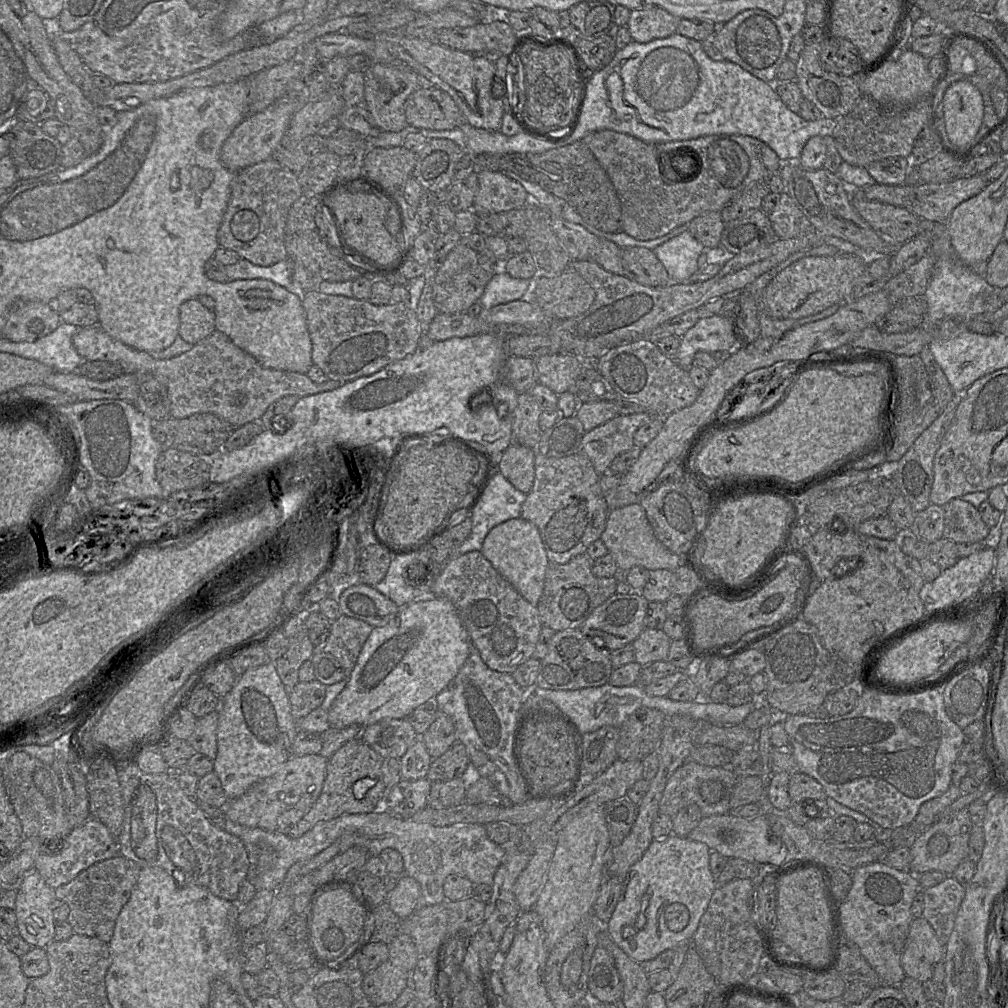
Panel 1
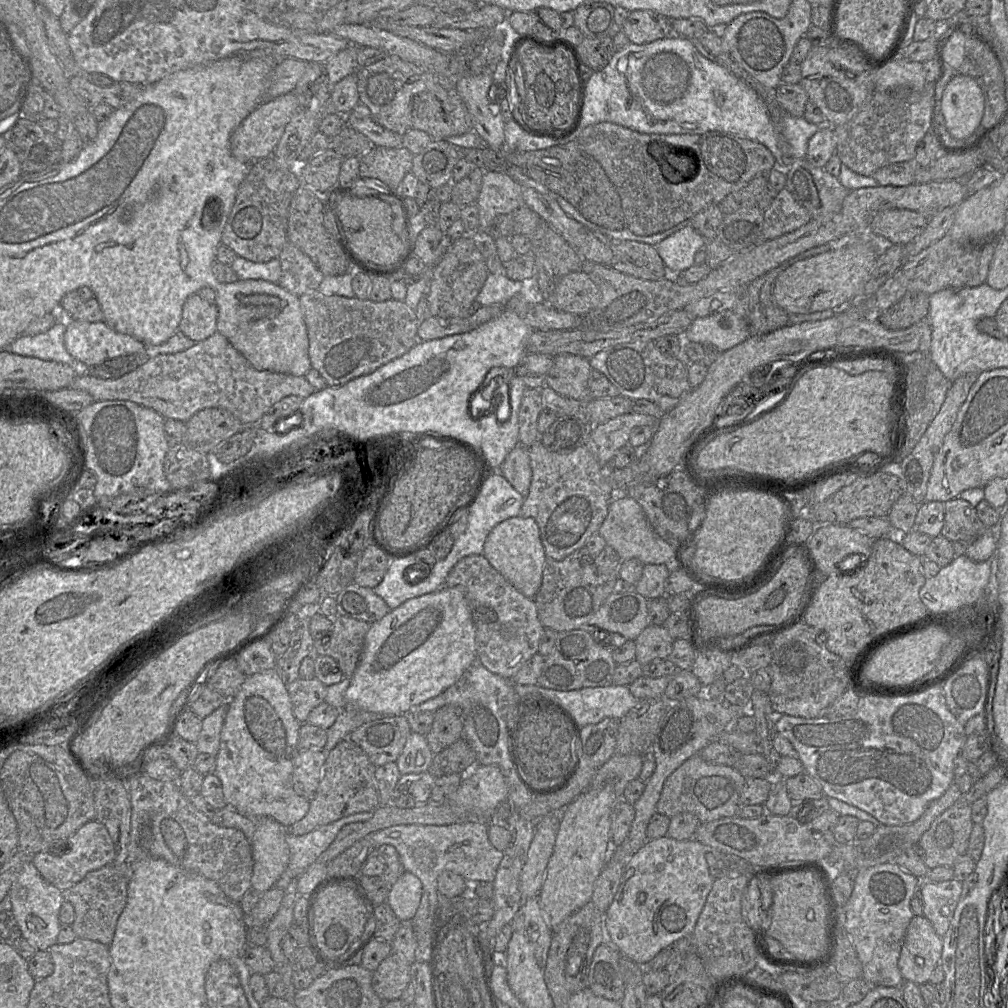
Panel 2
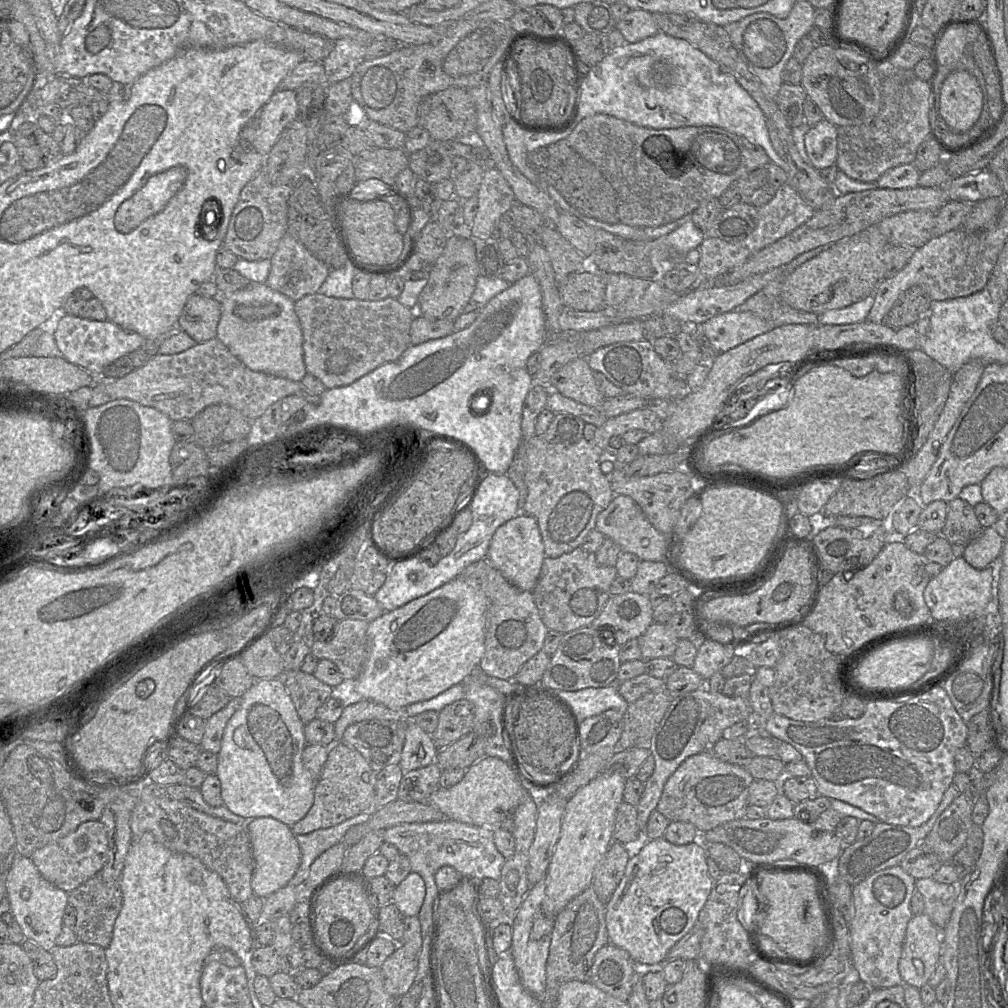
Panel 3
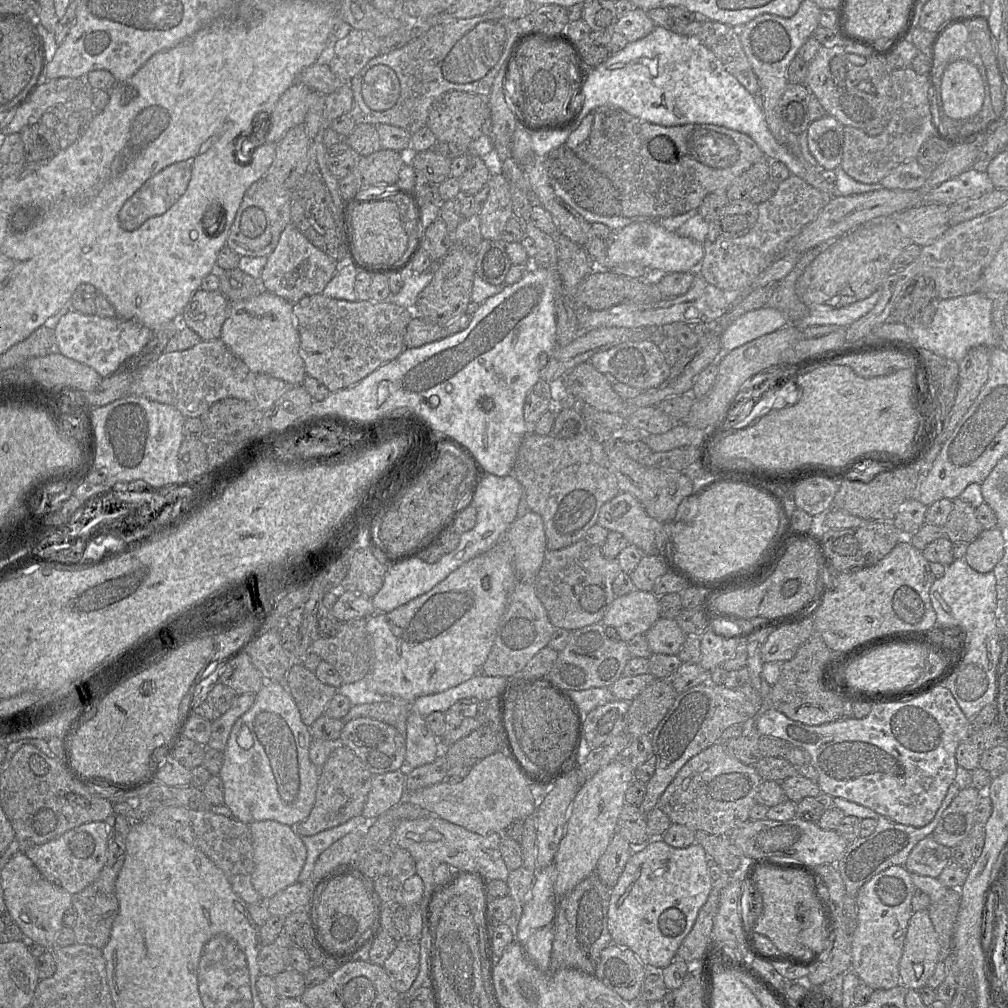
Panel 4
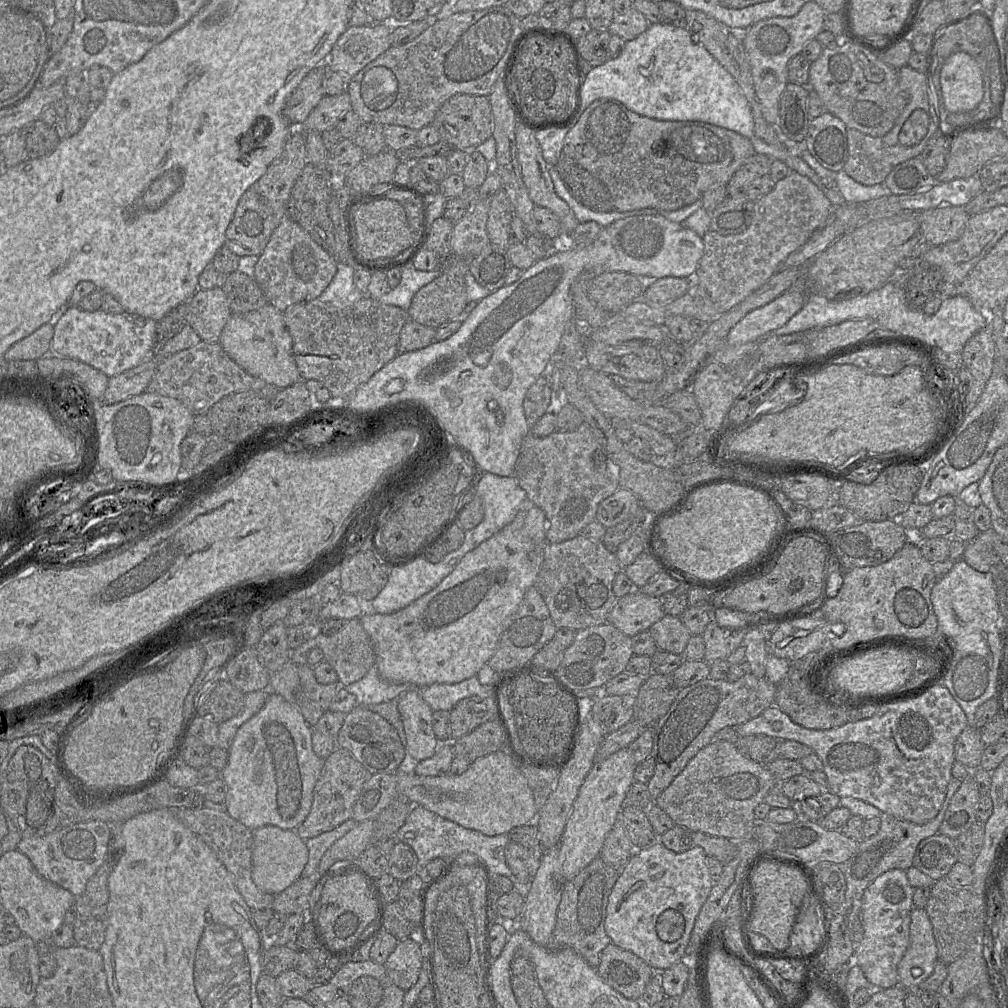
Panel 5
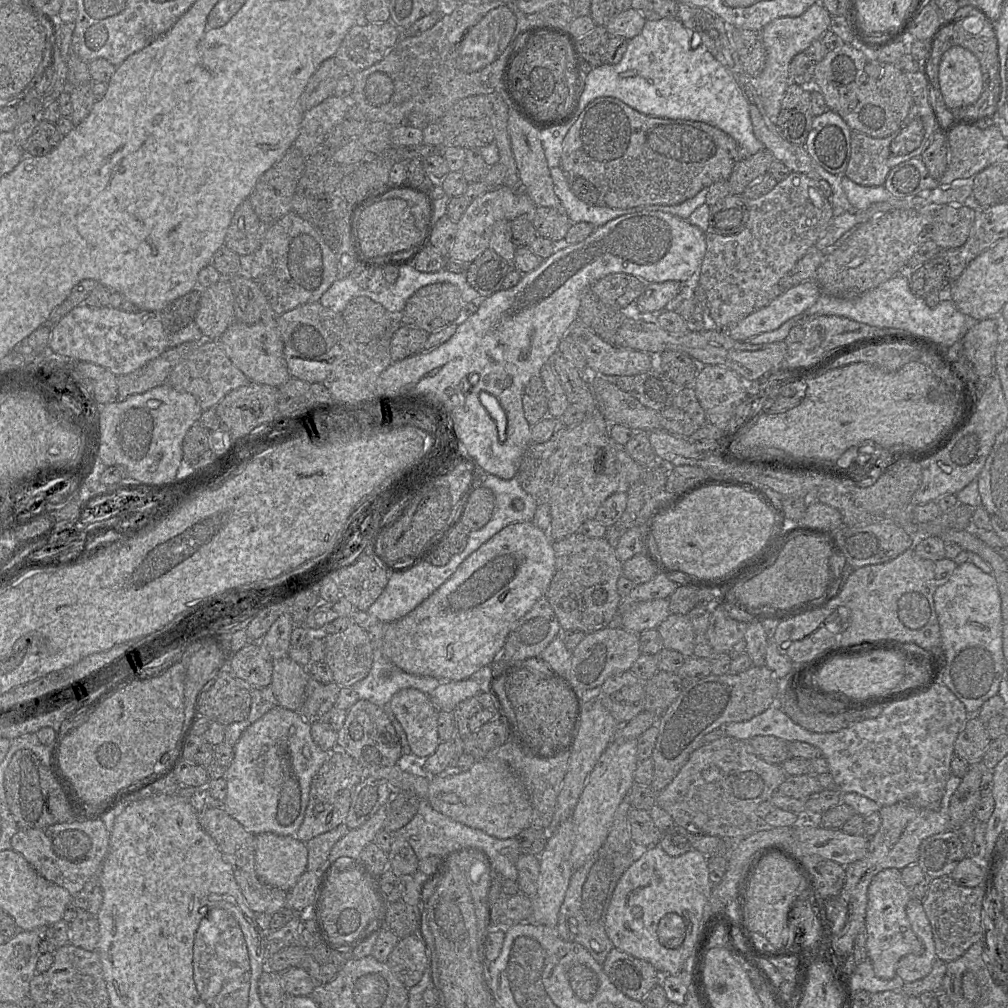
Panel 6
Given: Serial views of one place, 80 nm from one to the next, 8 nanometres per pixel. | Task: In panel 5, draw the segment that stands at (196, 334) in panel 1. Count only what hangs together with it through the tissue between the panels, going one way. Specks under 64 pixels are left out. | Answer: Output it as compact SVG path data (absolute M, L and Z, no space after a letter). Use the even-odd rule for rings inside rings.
M220 286L197 289L189 300L187 324L207 343L218 343L219 337L232 315L228 299Z

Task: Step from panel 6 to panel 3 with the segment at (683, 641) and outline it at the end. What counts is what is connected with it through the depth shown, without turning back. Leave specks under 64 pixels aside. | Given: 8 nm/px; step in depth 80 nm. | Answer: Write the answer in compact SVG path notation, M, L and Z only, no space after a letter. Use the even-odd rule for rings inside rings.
M653 622L638 638L642 659L672 658L679 640L667 624Z

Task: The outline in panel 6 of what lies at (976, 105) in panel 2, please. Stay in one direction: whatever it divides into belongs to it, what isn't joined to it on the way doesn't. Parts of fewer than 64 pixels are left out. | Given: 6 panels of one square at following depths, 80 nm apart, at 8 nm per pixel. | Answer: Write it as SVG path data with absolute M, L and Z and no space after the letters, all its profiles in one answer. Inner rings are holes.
M952 46L942 56L939 83L951 109L975 103L983 91L983 75L978 58L962 46Z

